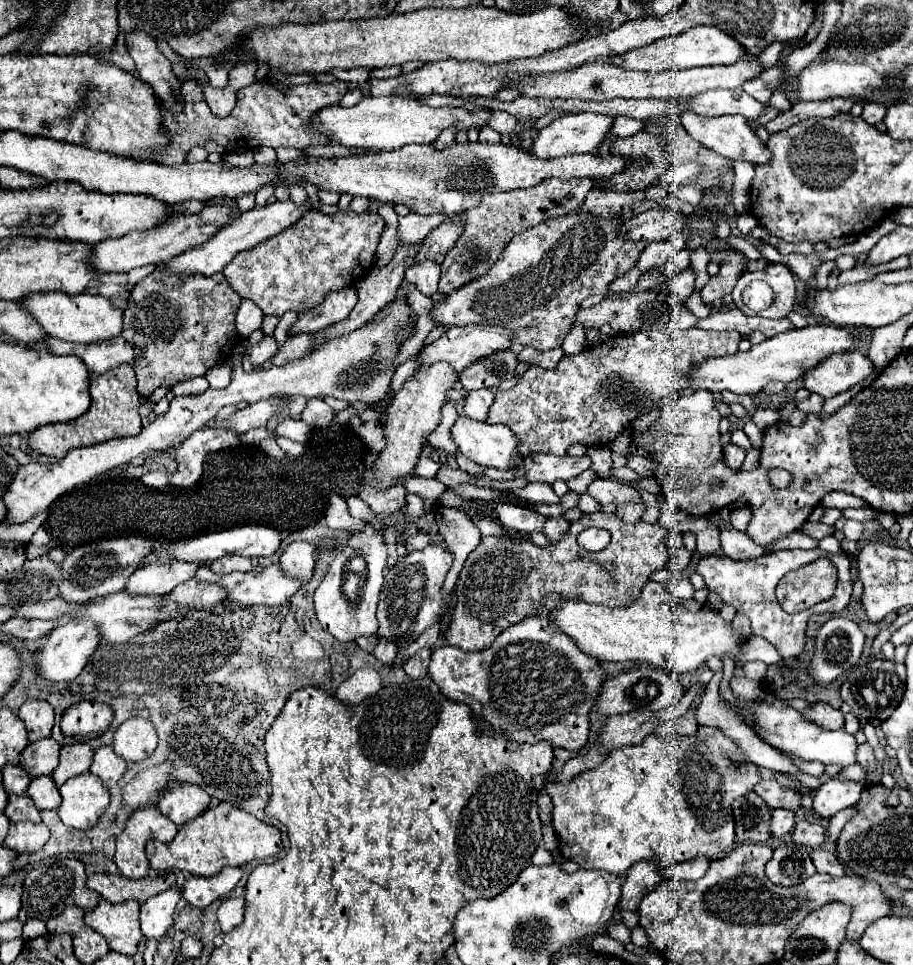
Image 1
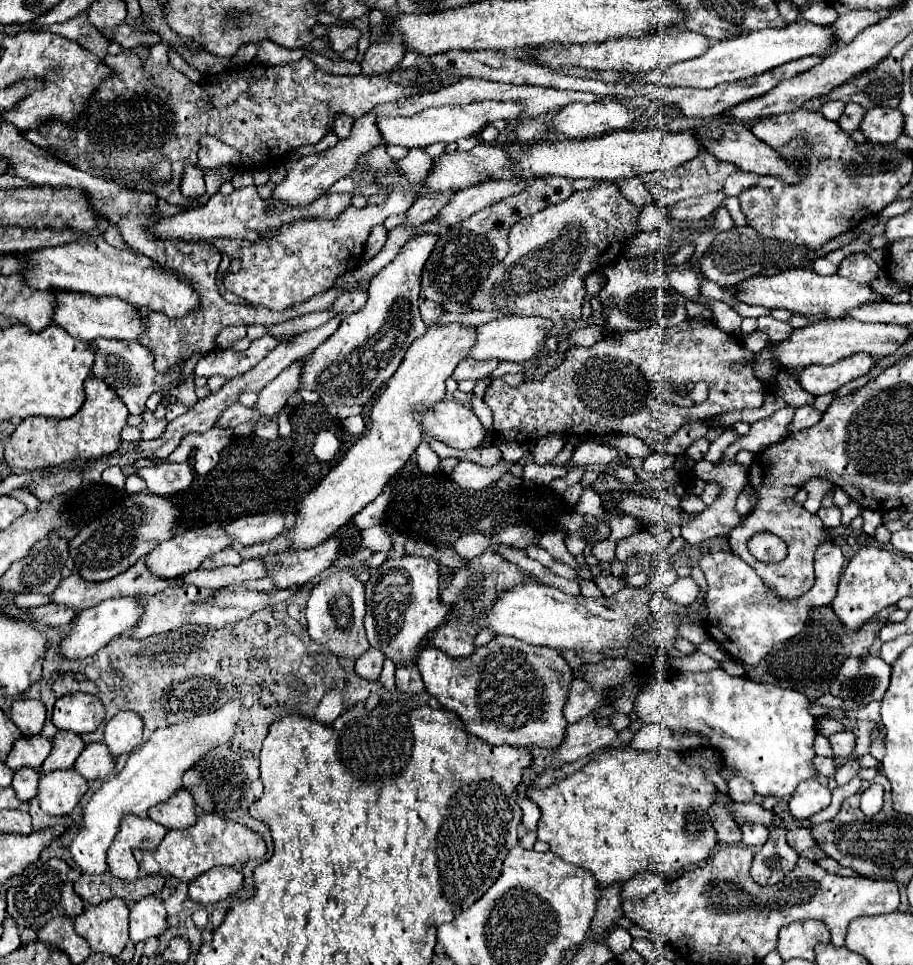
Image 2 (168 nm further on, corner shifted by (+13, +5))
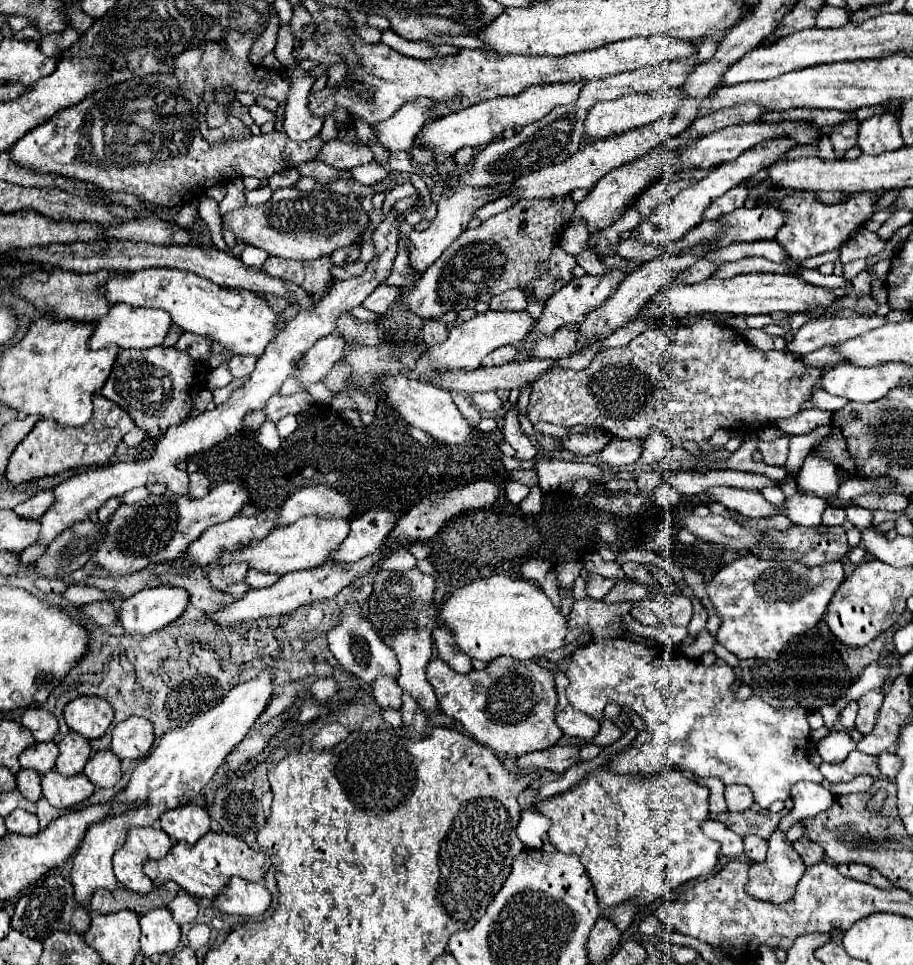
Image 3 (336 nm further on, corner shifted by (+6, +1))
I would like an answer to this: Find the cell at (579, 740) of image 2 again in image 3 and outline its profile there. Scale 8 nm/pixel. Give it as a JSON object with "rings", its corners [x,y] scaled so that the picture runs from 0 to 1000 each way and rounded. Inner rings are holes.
{"rings":[[[608,773],[593,779],[582,779],[571,785],[566,785],[566,794],[571,798],[577,796],[599,796],[606,800],[619,800],[621,796],[630,794],[634,790],[634,773]]]}

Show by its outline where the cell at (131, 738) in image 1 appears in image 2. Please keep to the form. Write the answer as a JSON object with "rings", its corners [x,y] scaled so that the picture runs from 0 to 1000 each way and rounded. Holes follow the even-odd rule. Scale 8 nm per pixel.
{"rings":[[[129,738],[116,748],[114,769],[125,783],[145,779],[156,771],[156,744],[149,738]]]}

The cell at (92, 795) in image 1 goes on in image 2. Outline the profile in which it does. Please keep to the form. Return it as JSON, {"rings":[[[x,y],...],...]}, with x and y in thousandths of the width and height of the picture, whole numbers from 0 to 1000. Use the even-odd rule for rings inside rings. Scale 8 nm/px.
{"rings":[[[81,796],[46,802],[42,810],[44,837],[57,846],[77,844],[94,819],[96,810]]]}

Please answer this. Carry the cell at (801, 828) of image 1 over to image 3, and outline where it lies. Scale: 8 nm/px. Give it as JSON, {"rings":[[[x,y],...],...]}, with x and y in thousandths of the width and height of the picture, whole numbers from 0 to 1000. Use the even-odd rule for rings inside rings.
{"rings":[[[875,868],[869,873],[869,879],[875,883],[875,887],[880,889],[882,897],[888,897],[888,895],[895,895],[901,891],[901,879],[897,875],[893,875],[890,870],[886,868]]]}

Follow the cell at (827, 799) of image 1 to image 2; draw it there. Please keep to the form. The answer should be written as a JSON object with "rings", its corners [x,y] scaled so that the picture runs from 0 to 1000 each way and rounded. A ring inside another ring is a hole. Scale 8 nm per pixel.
{"rings":[[[881,808],[876,815],[872,815],[863,835],[870,848],[885,850],[889,844],[903,839],[909,833],[911,821],[907,815],[898,812],[896,808]]]}

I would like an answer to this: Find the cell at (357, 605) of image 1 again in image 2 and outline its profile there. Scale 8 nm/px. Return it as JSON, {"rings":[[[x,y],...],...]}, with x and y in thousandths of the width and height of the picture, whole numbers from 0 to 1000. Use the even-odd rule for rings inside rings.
{"rings":[[[370,593],[357,603],[344,607],[340,613],[337,628],[335,628],[337,657],[342,663],[353,667],[366,680],[383,682],[390,686],[394,678],[405,674],[405,667],[399,655],[399,645],[396,645],[399,636],[401,636],[399,605],[383,593]]]}

